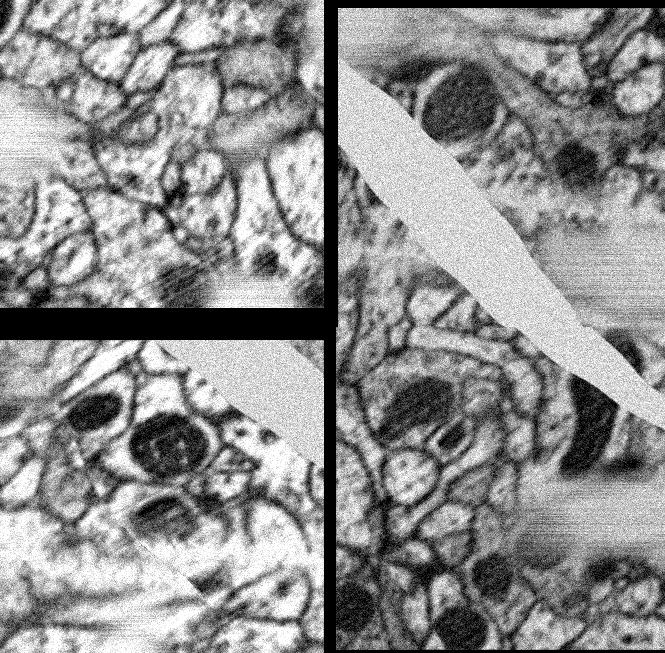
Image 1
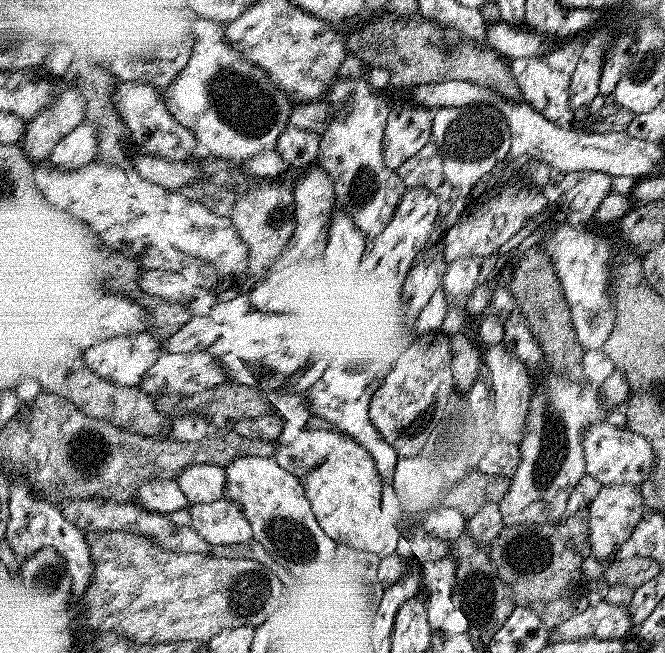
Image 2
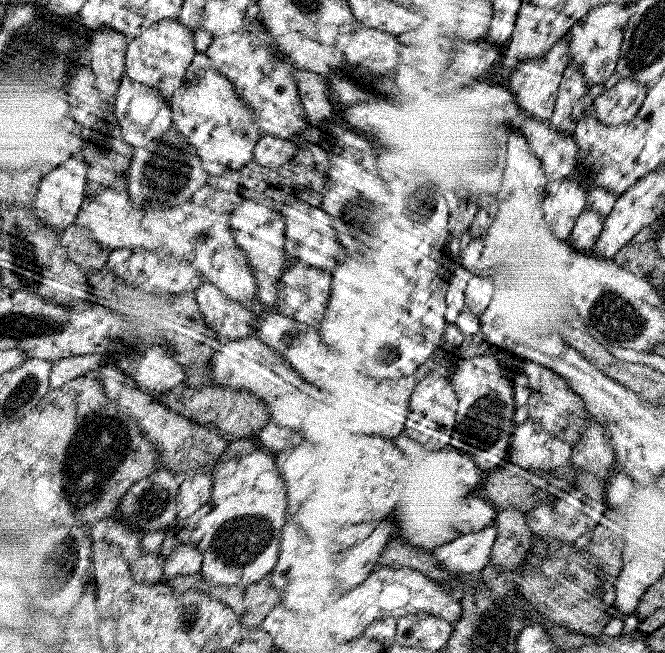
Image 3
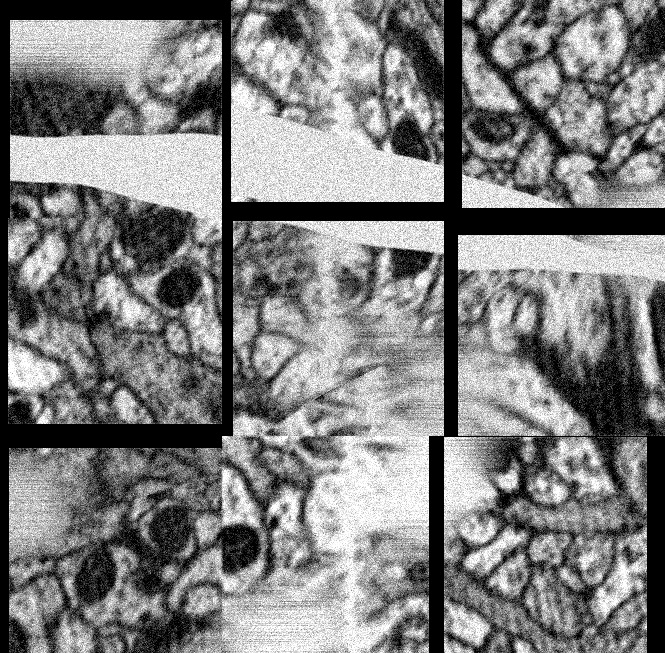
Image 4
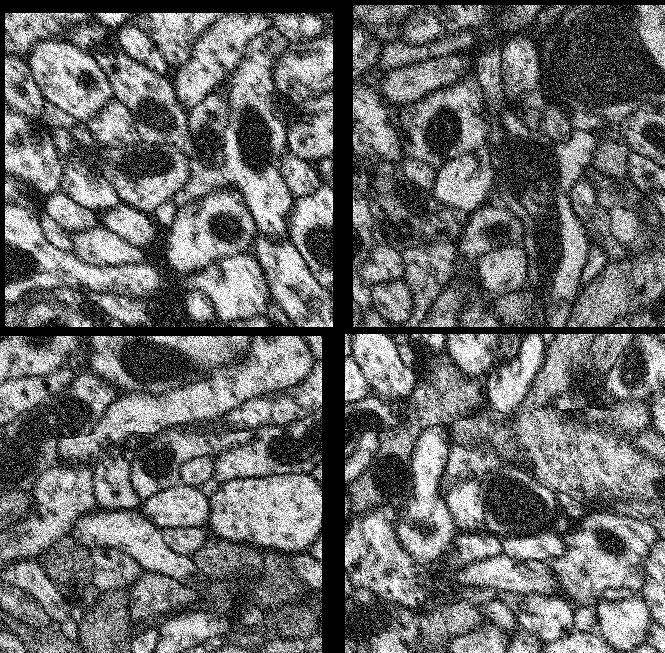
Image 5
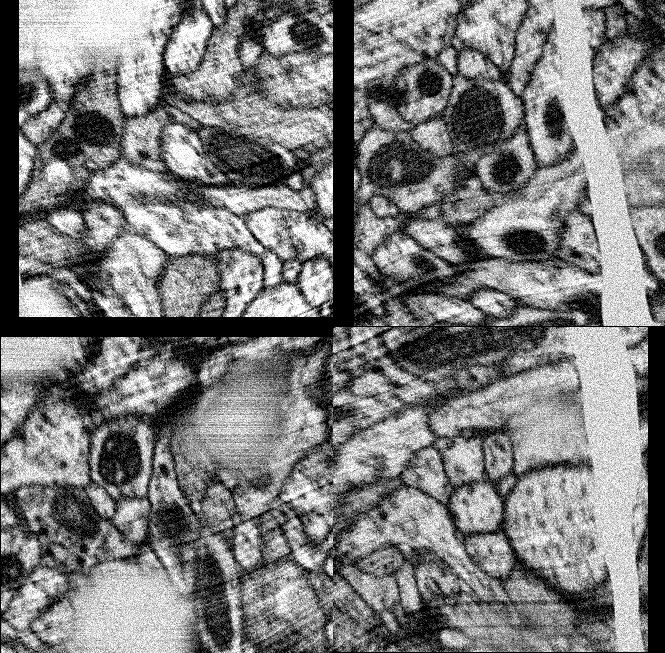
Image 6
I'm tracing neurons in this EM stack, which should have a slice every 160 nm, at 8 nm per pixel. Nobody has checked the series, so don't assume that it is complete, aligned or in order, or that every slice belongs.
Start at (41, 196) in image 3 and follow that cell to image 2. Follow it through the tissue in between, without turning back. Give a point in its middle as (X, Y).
(76, 150)

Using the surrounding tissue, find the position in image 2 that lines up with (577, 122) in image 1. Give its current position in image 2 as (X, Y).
(573, 131)

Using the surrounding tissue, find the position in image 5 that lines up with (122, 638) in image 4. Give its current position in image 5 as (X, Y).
(590, 609)

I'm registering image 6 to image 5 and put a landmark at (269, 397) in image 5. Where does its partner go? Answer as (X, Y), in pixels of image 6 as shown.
(546, 365)

